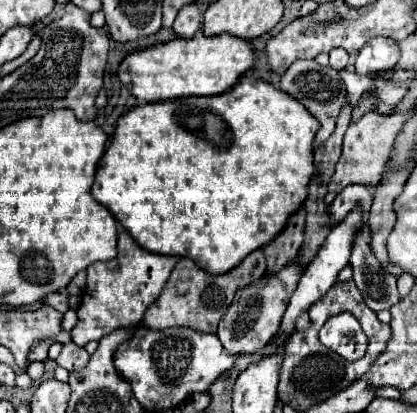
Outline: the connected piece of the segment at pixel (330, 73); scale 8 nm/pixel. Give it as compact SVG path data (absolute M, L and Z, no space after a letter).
M299 60L299 62L293 62L289 70L281 76L281 90L293 96L295 100L299 100L321 122L321 130L315 136L315 144L317 146L323 144L333 134L339 112L345 106L345 98L347 98L347 90L345 90L343 80L339 78L339 72L329 66L325 68L317 64L315 60Z

